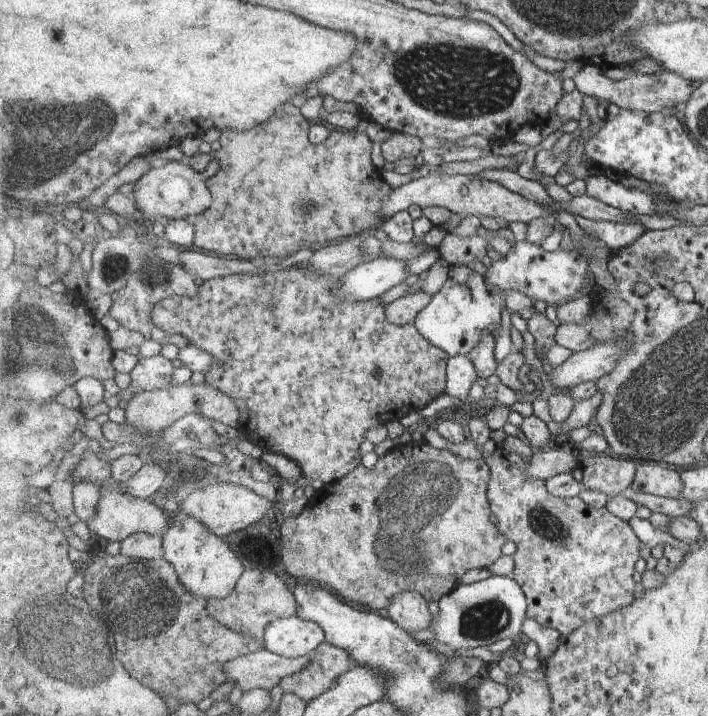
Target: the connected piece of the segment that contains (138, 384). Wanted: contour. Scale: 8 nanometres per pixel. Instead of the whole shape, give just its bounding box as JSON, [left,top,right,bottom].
[129,354,173,394]

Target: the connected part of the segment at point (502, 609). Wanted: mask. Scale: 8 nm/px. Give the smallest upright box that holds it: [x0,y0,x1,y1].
[423,574,528,655]

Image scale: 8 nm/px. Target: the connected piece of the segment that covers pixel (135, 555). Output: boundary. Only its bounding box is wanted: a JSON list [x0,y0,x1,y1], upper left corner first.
[120,533,164,559]

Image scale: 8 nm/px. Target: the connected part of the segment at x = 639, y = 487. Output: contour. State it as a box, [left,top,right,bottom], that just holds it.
[630,460,684,498]

